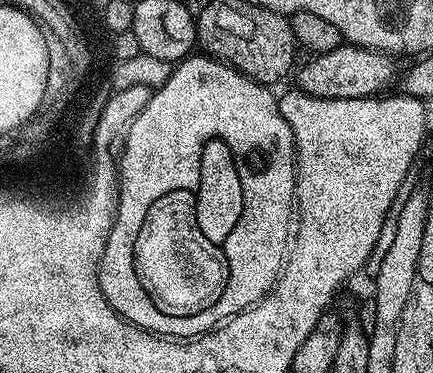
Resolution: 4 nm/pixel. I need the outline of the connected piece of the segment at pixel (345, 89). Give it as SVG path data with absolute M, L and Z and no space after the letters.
M342 44L333 52L315 55L298 76L299 89L322 99L360 99L383 93L396 76L397 62L391 55Z

